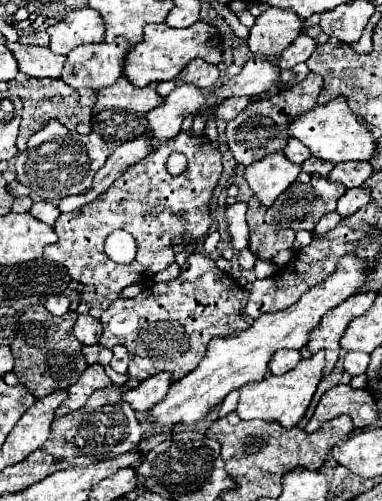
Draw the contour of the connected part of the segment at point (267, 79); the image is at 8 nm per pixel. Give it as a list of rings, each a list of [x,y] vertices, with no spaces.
[[[250,59],[236,77],[232,77],[224,85],[216,87],[212,93],[218,99],[240,97],[240,95],[254,97],[258,93],[268,91],[278,81],[278,75],[280,75],[280,69],[276,65],[272,65],[270,61]]]

